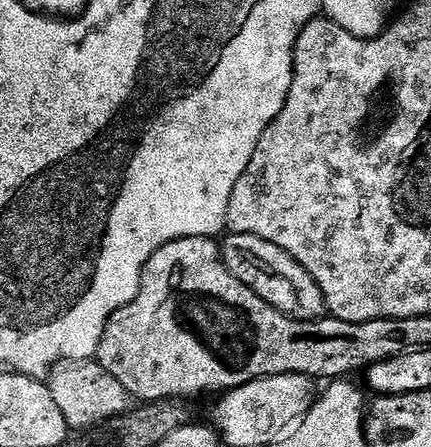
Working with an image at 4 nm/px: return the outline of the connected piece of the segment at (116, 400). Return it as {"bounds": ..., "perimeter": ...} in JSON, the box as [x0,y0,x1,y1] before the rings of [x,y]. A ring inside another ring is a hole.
{"bounds":[47,360,131,431],"perimeter":[[[95,360],[83,362],[59,362],[47,375],[47,385],[55,405],[63,411],[70,431],[89,430],[110,420],[130,413],[131,396],[111,372],[107,372]]]}

